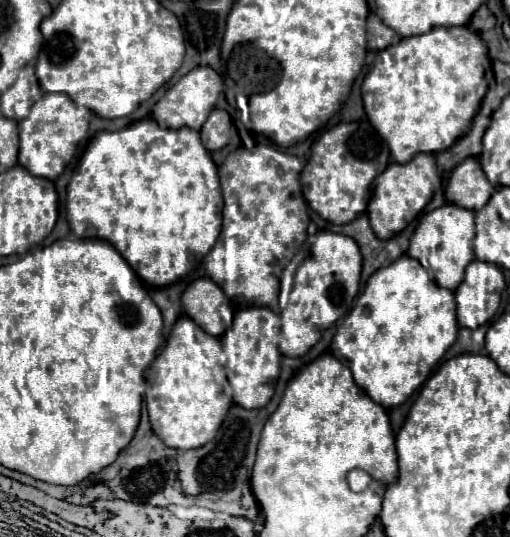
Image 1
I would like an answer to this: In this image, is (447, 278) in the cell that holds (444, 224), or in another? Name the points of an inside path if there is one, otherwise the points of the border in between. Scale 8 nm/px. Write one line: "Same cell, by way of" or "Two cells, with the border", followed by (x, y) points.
Same cell, by way of (447, 252), (442, 260)

